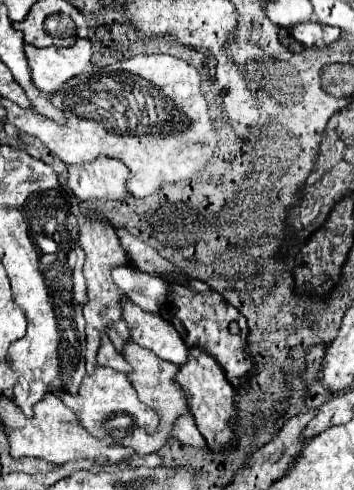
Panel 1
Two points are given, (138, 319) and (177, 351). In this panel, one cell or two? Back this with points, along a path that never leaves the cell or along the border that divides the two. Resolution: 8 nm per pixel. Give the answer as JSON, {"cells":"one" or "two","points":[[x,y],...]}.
{"cells":"one","points":[[156,336],[179,349]]}

